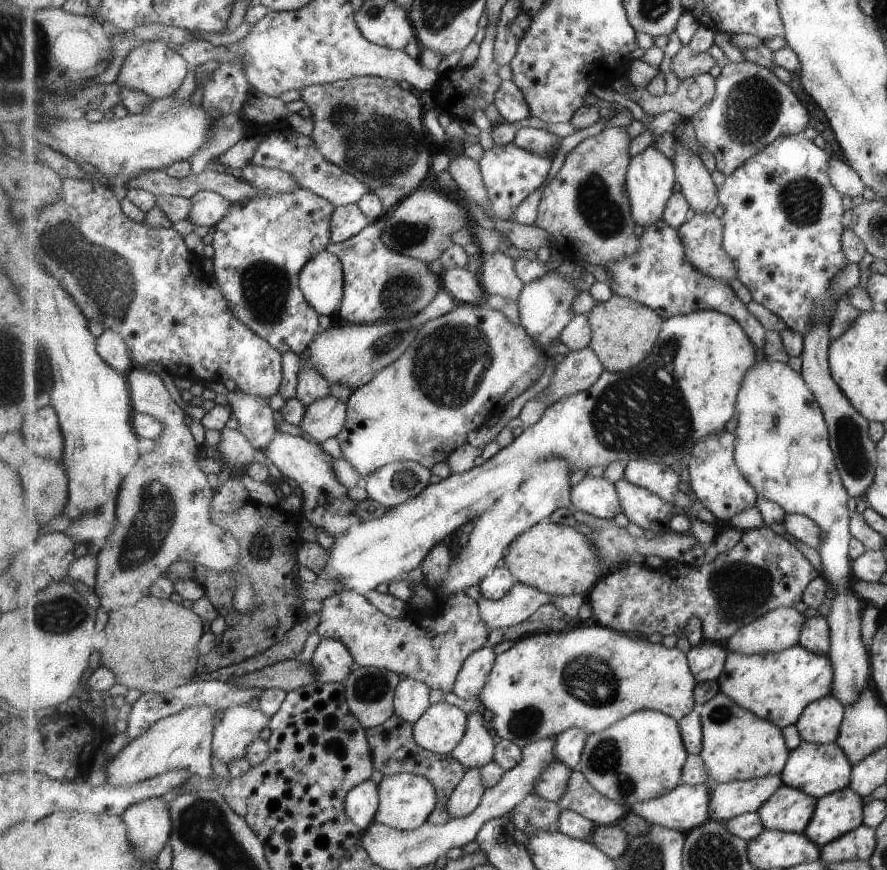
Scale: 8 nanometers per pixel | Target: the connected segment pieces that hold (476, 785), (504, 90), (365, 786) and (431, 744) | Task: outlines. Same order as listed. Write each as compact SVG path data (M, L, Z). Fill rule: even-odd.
M468 769L463 780L453 791L446 810L450 818L460 819L467 816L478 807L485 794L486 786L483 784L481 769Z
M503 81L494 98L494 106L509 123L532 116L532 110L525 93L515 81Z
M371 778L349 791L346 800L346 811L351 820L363 831L367 830L376 820L377 809L380 807L380 786Z
M445 701L432 704L414 724L415 740L431 752L451 754L468 730L468 718L453 704Z

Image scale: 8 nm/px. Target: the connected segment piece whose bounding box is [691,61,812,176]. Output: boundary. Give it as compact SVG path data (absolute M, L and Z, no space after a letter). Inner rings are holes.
M748 61L730 62L722 68L716 79L715 98L691 118L697 140L715 155L720 171L731 176L780 136L803 134L812 121L794 88L779 80L772 68L759 68Z

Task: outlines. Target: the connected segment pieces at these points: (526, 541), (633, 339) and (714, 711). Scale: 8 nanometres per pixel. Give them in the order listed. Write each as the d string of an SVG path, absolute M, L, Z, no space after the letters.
M543 519L532 529L520 534L509 546L509 554L503 558L506 560L505 566L511 570L517 581L533 585L543 592L553 595L583 595L588 597L608 573L605 572L606 564L598 557L596 546L585 534L577 532L575 528L567 525L552 523Z
M613 294L606 301L598 302L587 315L593 328L590 347L600 356L606 370L616 373L643 362L656 347L664 325L664 320L657 316L656 310L618 294Z
M719 692L701 706L704 728L703 748L700 752L708 773L715 781L726 783L741 779L781 775L791 750L782 728L773 721L761 718L737 701Z

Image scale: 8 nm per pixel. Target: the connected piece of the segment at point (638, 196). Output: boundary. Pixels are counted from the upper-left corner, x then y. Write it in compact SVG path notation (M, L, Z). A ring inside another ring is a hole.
M646 148L641 154L632 157L628 166L628 194L632 202L632 215L639 225L639 229L650 227L664 219L664 212L675 188L676 165L657 148Z

